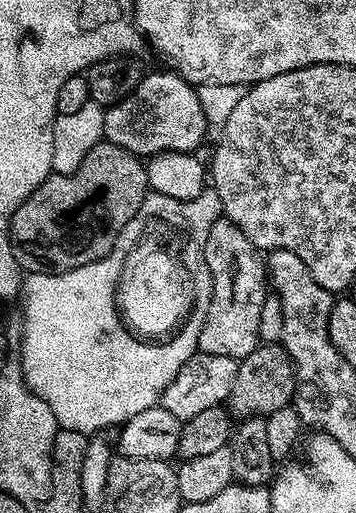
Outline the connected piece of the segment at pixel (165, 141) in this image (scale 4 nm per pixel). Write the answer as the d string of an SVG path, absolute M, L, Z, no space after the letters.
M176 72L168 73L146 73L139 88L135 88L131 96L106 109L103 120L104 141L130 150L145 160L152 158L154 154L191 154L200 151L200 146L205 142L205 128L207 129L206 103L192 82Z

